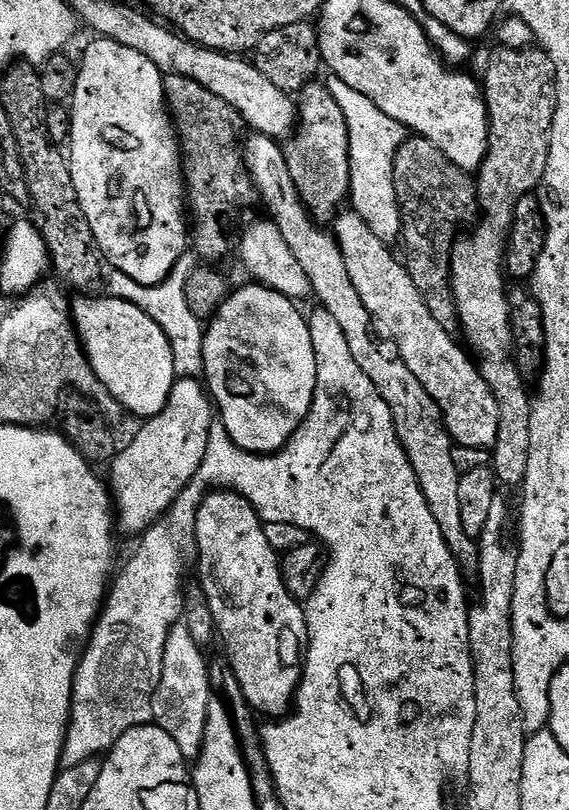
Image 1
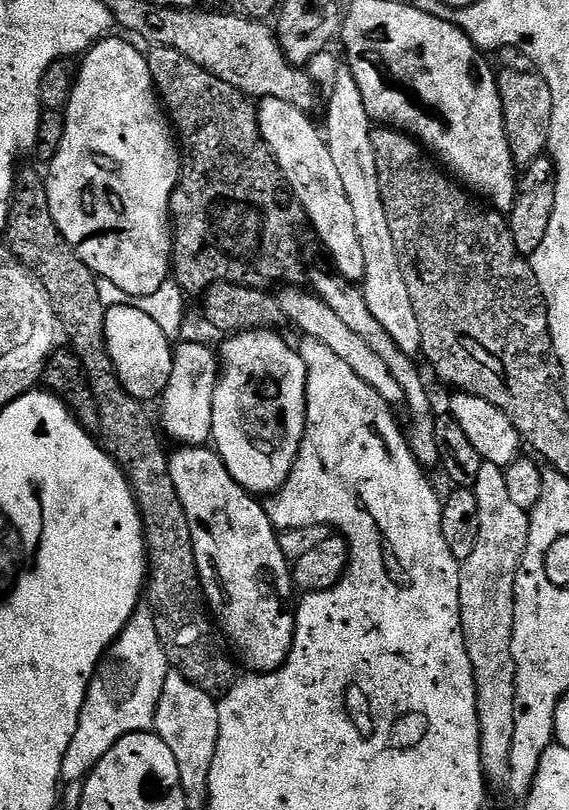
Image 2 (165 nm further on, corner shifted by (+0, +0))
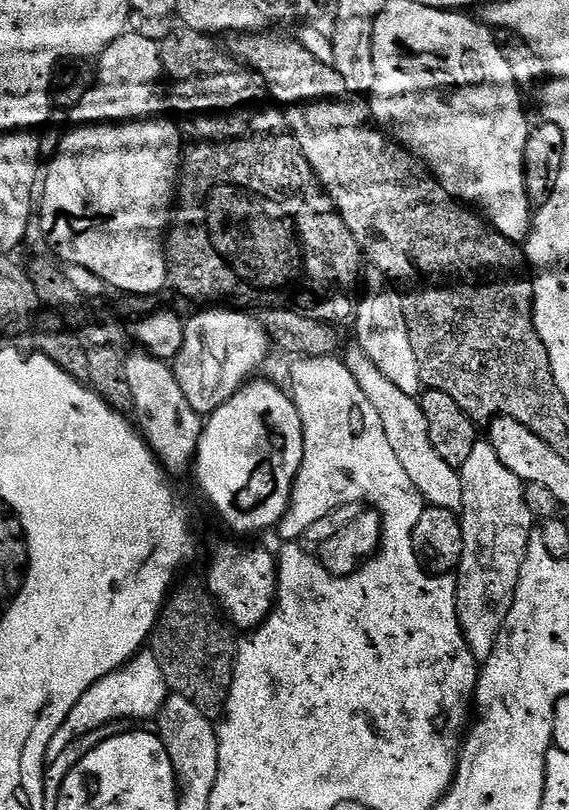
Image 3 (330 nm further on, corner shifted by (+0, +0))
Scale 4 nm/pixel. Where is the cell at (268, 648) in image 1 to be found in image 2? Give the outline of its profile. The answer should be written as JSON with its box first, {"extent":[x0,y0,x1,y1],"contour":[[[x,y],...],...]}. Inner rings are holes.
{"extent":[168,446,296,673],"contour":[[[180,446],[175,450],[176,453],[168,456],[170,478],[178,490],[190,530],[193,534],[205,532],[208,535],[208,560],[212,563],[212,576],[216,579],[216,592],[220,595],[216,604],[224,619],[223,635],[231,651],[240,655],[239,663],[244,663],[249,673],[271,672],[274,666],[287,661],[296,633],[292,569],[277,540],[278,529],[272,524],[267,507],[259,504],[256,501],[259,499],[232,477],[219,452],[208,446]]]}

